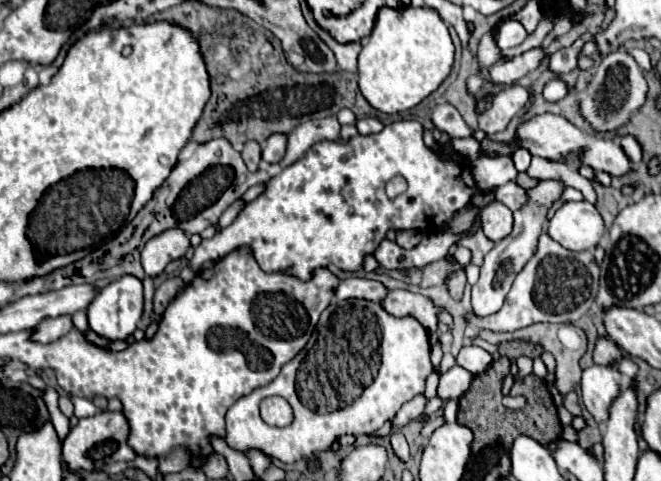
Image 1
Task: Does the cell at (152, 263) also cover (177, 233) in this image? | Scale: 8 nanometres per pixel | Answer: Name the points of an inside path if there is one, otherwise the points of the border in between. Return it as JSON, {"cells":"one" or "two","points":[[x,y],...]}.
{"cells":"one","points":[[165,249]]}

